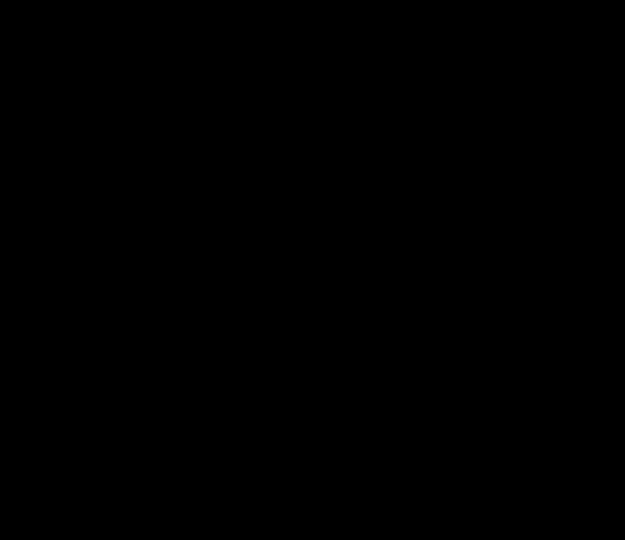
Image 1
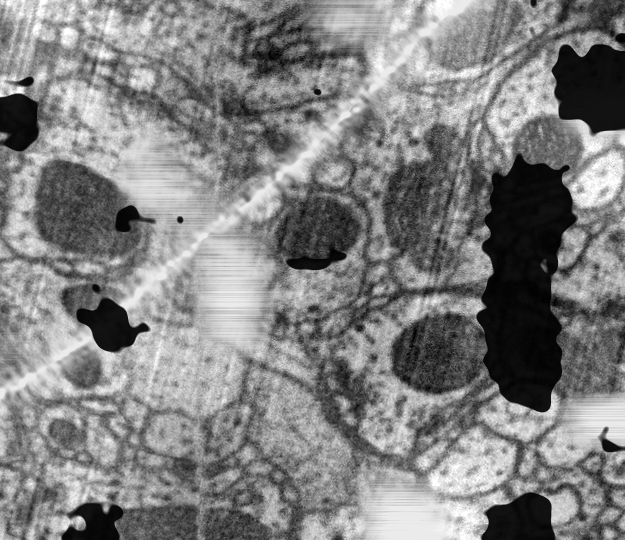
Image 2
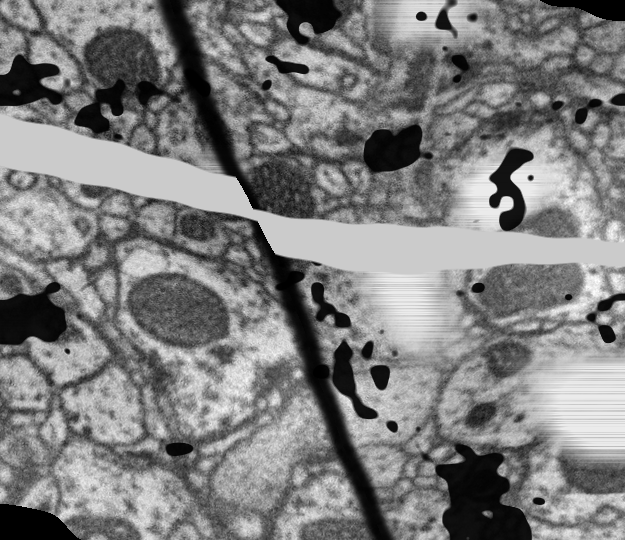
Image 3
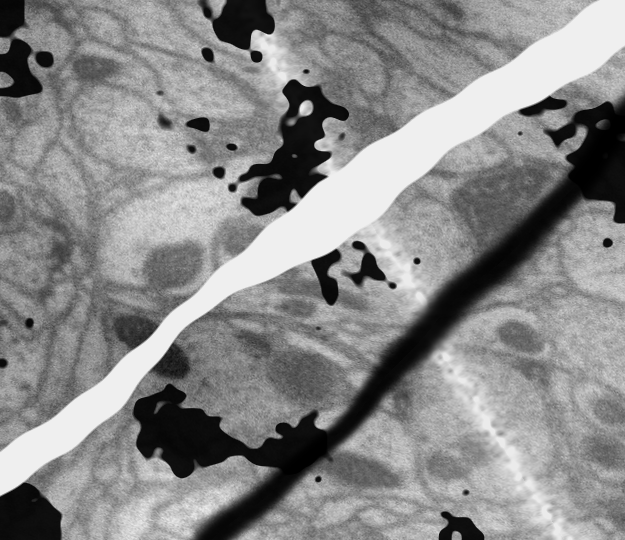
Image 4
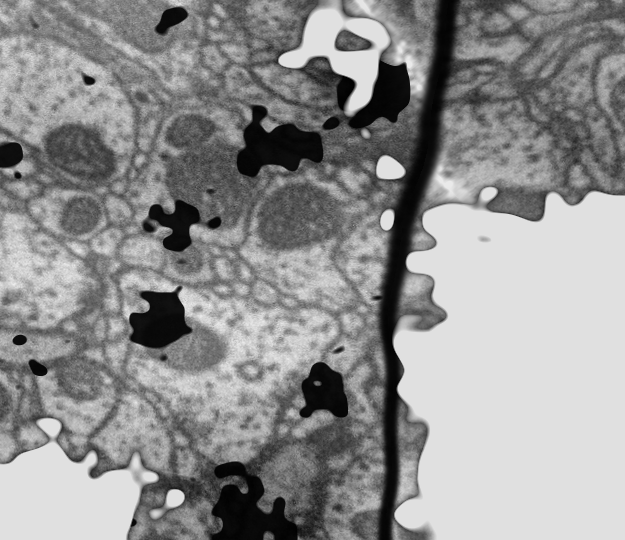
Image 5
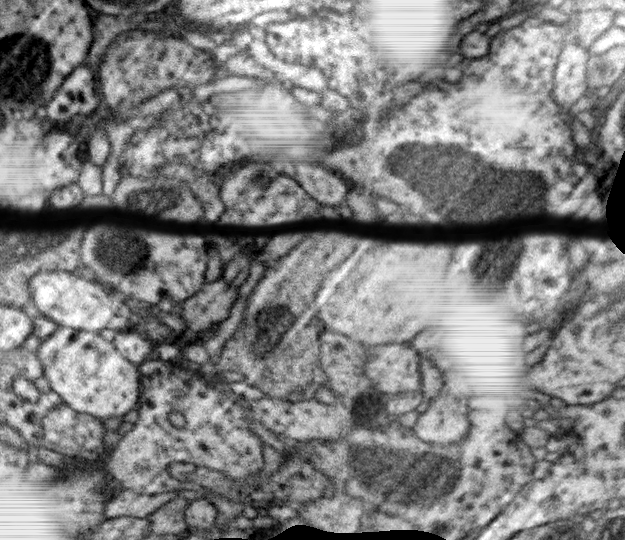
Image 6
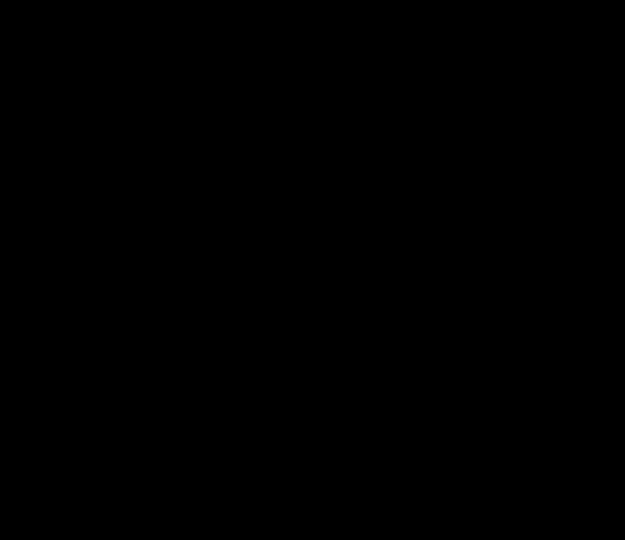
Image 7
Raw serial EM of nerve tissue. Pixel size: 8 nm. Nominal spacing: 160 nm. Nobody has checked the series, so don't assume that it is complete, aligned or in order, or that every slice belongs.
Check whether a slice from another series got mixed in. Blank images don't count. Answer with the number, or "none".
4

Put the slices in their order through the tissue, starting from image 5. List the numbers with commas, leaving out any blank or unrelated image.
5, 3, 2, 6

